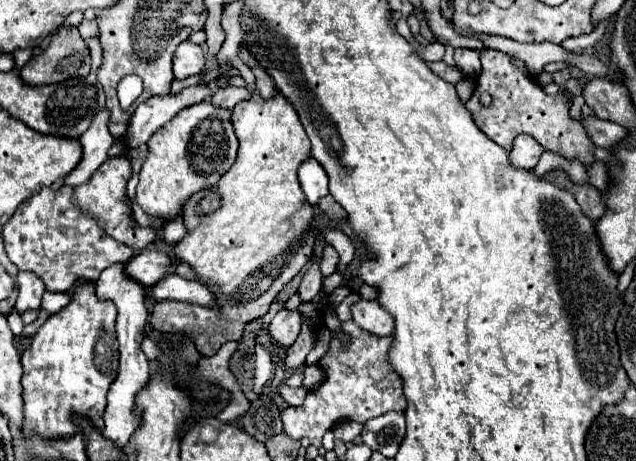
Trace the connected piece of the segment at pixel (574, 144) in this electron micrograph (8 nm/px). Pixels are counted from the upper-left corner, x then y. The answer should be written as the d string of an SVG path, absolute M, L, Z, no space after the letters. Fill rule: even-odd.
M483 48L483 50L479 50L479 58L481 58L483 70L477 78L477 88L465 106L471 112L473 122L479 126L479 130L487 138L491 138L501 148L509 150L515 136L529 134L541 146L545 146L545 150L559 154L567 160L581 160L583 166L591 166L597 160L593 154L595 144L587 136L583 122L571 118L571 114L569 114L573 96L567 90L561 90L555 96L545 94L539 86L535 86L531 82L531 78L527 74L519 72L511 64L511 56L505 52L499 52L493 48ZM483 92L489 92L493 98L493 102L489 106L483 106L479 102L479 96Z

